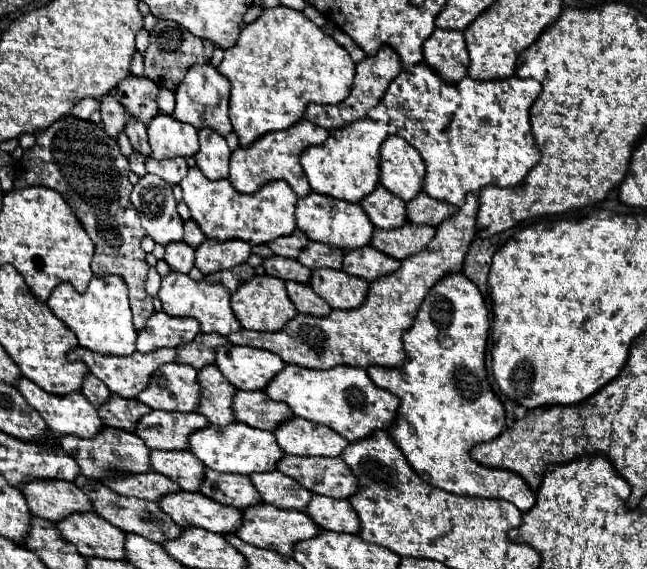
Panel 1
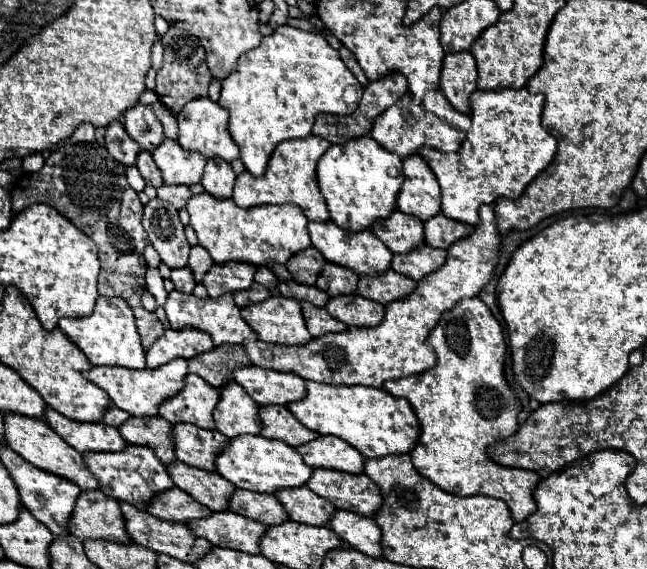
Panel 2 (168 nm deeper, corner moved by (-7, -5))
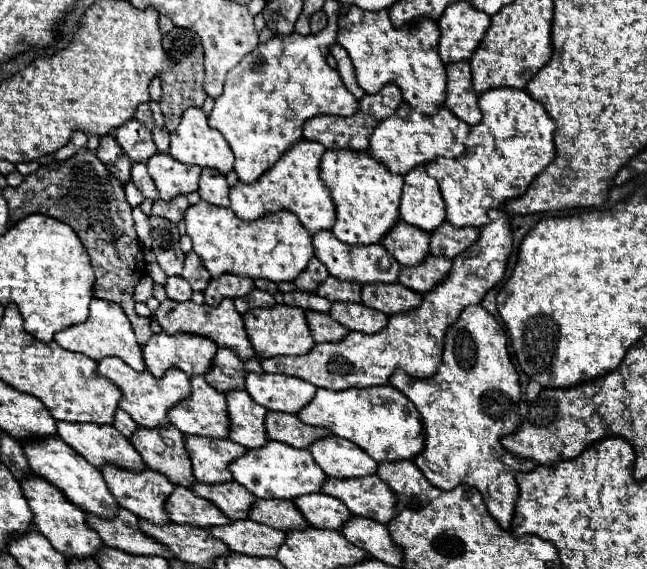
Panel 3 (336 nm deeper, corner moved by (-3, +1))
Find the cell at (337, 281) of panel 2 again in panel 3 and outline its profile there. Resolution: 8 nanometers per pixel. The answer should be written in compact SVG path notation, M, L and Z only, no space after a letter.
M327 277L319 287L317 295L327 297L329 301L361 301L361 285L355 281L341 281L335 277Z

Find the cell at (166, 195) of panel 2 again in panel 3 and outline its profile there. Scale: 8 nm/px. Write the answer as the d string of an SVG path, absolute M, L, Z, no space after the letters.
M179 195L171 201L163 201L163 199L157 199L153 203L153 215L159 215L159 217L167 217L169 221L173 223L179 223L183 219L183 213L185 209L189 207L189 201L185 195Z

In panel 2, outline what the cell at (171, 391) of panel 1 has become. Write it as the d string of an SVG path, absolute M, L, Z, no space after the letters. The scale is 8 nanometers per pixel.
M199 375L185 377L185 389L159 405L159 415L171 425L191 423L203 429L215 429L213 409L219 401L219 391L209 383L203 383Z

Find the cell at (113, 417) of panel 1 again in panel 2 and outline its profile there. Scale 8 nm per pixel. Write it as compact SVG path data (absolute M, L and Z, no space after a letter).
M129 417L127 423L119 427L119 433L127 443L149 447L163 465L171 465L175 461L171 431L173 425L163 417Z

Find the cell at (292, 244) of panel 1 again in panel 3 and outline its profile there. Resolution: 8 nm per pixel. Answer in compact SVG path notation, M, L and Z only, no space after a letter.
M313 257L311 261L309 261L309 265L307 265L307 269L303 271L303 273L299 273L299 277L295 279L295 285L297 285L297 289L299 291L315 291L317 289L317 285L323 281L323 279L327 279L327 267L317 259L317 257Z

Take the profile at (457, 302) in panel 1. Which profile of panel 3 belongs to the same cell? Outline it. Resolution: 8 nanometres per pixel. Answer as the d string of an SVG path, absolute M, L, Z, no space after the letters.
M467 305L463 313L459 315L459 319L445 333L443 361L437 373L433 377L419 379L419 377L411 377L405 371L397 369L391 375L389 385L399 389L403 395L407 395L417 407L417 411L421 413L423 427L425 427L425 447L413 459L413 463L423 471L429 483L445 491L451 491L455 485L461 485L461 483L479 489L485 499L487 509L491 511L491 515L495 515L495 521L503 529L509 529L515 503L519 499L519 487L515 481L515 473L533 471L535 463L527 459L521 461L519 457L505 451L499 443L501 437L513 433L519 427L517 405L521 401L519 377L509 359L507 335L505 335L505 329L499 325L499 321L495 321L495 317L481 305Z

